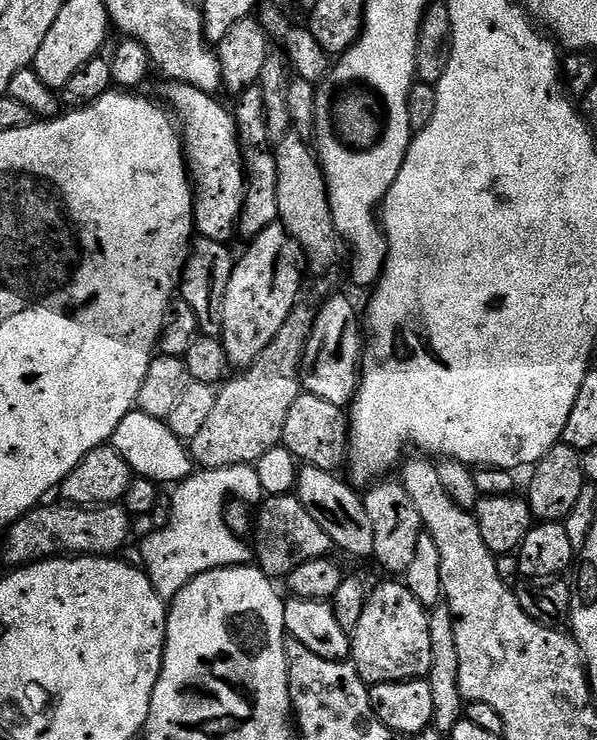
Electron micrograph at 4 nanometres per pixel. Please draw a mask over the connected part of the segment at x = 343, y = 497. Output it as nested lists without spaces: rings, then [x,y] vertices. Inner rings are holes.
[[[271,448],[255,465],[258,482],[262,482],[262,490],[268,496],[282,496],[291,493],[293,489],[307,514],[327,534],[331,545],[340,548],[344,553],[356,558],[373,557],[374,532],[371,529],[370,518],[367,517],[363,497],[357,494],[335,473],[318,470],[316,467],[303,465],[296,480],[298,461],[283,448]]]

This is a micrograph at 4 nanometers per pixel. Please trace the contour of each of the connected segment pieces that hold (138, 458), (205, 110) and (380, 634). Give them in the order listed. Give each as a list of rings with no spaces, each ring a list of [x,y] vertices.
[[[139,410],[130,411],[126,418],[122,418],[110,444],[118,450],[118,454],[122,454],[122,458],[131,466],[136,476],[144,476],[157,486],[175,486],[180,481],[187,480],[194,471],[194,461],[185,441],[178,439],[168,429],[165,421],[150,418],[148,414]]]
[[[168,82],[165,85],[163,103],[173,104],[180,111],[179,123],[186,141],[186,159],[194,173],[195,231],[205,240],[228,244],[231,236],[237,235],[246,193],[250,188],[244,153],[240,151],[240,130],[236,127],[236,117],[216,101],[215,95],[189,84]]]
[[[403,582],[396,584],[380,584],[373,587],[368,594],[368,601],[362,610],[362,618],[358,618],[358,626],[351,633],[351,663],[355,664],[358,674],[365,684],[385,684],[386,682],[406,682],[407,680],[423,680],[431,670],[430,622],[429,609],[410,594]]]

